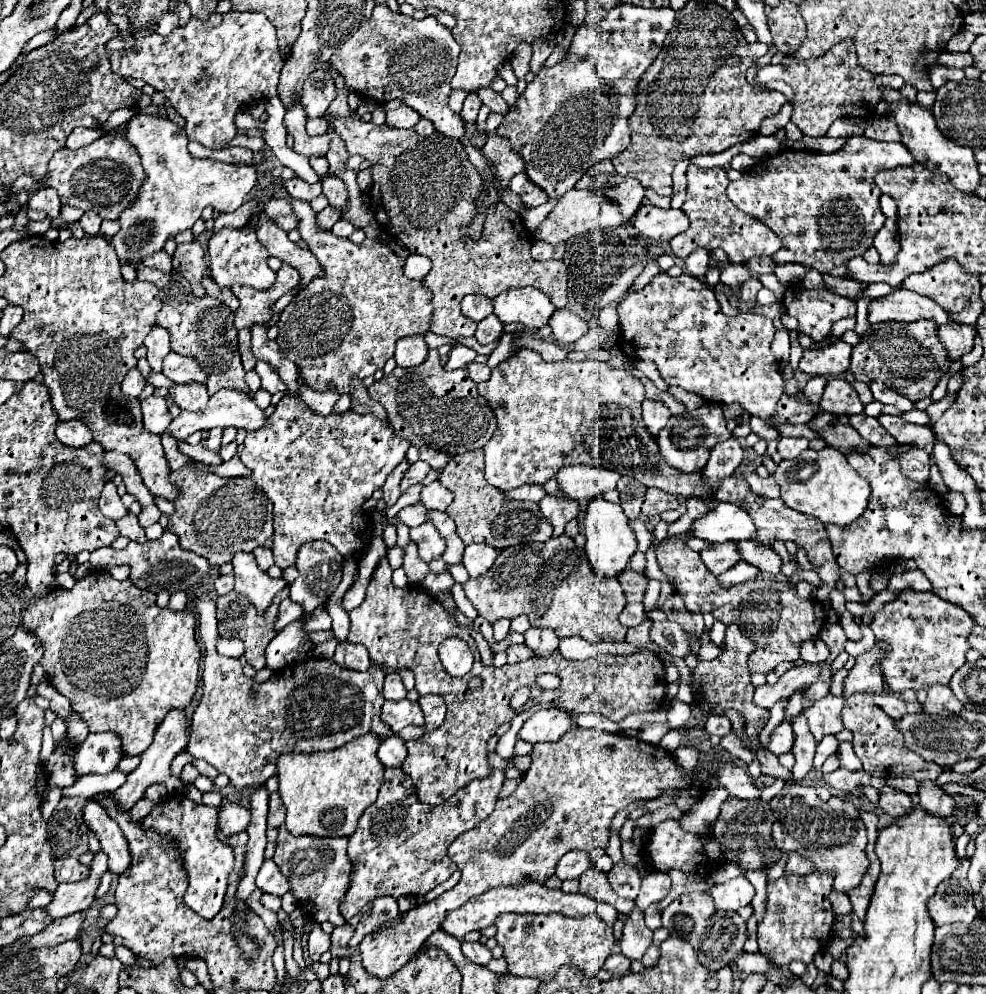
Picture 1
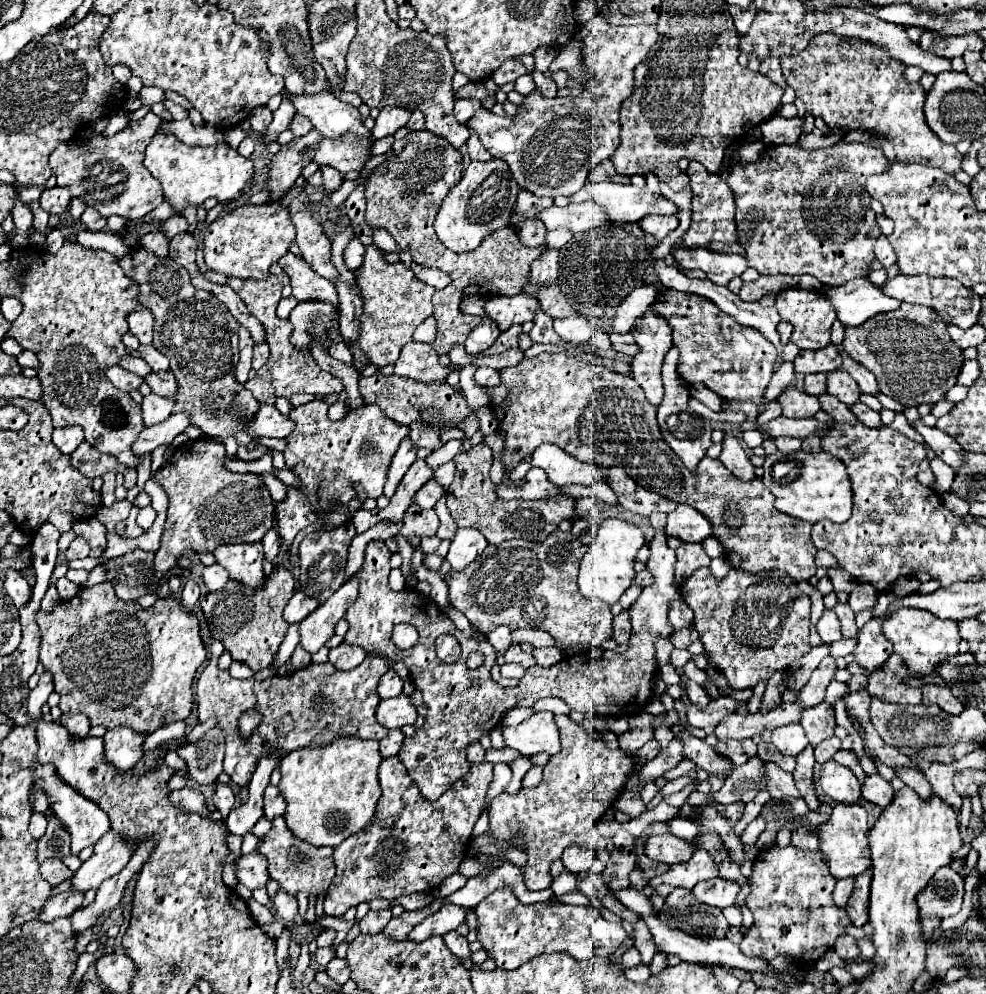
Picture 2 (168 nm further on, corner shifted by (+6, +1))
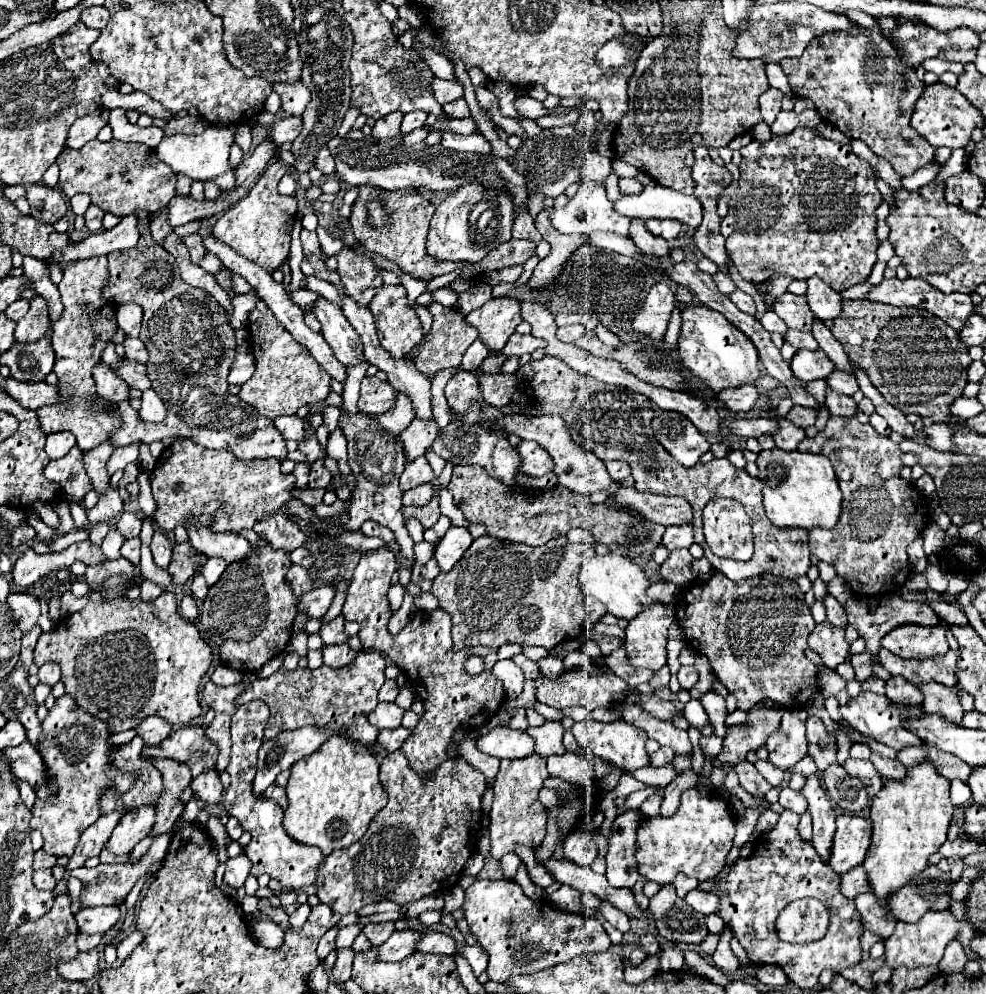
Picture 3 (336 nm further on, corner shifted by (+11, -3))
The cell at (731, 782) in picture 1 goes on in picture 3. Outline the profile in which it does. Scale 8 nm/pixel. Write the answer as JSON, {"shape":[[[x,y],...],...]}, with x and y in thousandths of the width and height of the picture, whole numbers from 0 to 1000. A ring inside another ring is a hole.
{"shape":[[[633,712],[633,724],[641,730],[651,732],[657,742],[669,746],[671,751],[680,751],[686,755],[686,759],[696,759],[702,755],[702,748],[698,744],[698,736],[686,732],[677,724],[667,724],[661,718],[653,716],[651,712]]]}

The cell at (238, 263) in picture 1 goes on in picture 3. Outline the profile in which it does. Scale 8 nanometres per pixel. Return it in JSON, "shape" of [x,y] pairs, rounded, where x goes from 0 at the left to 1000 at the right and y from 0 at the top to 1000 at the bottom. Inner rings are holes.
{"shape":[[[278,161],[266,179],[260,183],[260,187],[254,191],[249,199],[239,203],[235,211],[229,211],[225,219],[217,225],[215,235],[225,241],[227,245],[235,247],[239,254],[243,254],[247,260],[260,264],[270,274],[278,274],[286,268],[288,260],[294,254],[294,233],[296,225],[300,221],[302,203],[298,197],[286,197],[282,193],[282,183],[290,175],[290,167]]]}

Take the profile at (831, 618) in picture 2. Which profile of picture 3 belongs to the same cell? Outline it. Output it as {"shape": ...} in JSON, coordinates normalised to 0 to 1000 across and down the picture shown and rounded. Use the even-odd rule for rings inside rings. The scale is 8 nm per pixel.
{"shape":[[[840,624],[830,628],[824,634],[824,638],[819,640],[819,652],[824,652],[828,658],[832,658],[834,666],[844,674],[852,666],[856,666],[862,656],[862,648],[858,646],[856,632],[844,630]]]}

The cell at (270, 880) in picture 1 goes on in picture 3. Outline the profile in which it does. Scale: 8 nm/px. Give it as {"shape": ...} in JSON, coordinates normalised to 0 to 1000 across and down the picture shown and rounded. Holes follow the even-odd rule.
{"shape":[[[243,859],[239,863],[231,863],[227,871],[229,871],[227,887],[233,889],[233,891],[237,891],[237,893],[243,893],[247,889],[247,885],[252,883],[252,879],[254,879],[256,867],[247,859]]]}

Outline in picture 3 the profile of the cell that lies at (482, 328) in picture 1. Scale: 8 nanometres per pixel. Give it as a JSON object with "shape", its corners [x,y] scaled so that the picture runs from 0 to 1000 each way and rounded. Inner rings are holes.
{"shape":[[[483,342],[483,344],[479,344],[479,346],[475,348],[475,352],[473,352],[471,360],[469,360],[467,370],[469,370],[469,372],[475,372],[475,374],[483,374],[483,372],[487,370],[489,362],[491,362],[495,356],[497,356],[495,350],[493,350],[487,342]]]}

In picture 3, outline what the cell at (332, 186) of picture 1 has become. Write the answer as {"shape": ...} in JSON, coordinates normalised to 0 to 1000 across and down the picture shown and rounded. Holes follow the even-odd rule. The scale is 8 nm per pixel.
{"shape":[[[331,147],[323,151],[318,165],[320,165],[323,171],[327,171],[327,175],[331,175],[331,177],[339,175],[339,159],[337,159],[337,155],[335,155],[335,151]]]}

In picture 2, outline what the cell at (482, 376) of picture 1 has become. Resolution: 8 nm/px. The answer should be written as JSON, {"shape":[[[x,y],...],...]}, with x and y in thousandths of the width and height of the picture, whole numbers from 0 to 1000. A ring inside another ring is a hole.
{"shape":[[[484,370],[482,384],[486,388],[504,388],[508,382],[506,382],[506,374],[502,370]]]}

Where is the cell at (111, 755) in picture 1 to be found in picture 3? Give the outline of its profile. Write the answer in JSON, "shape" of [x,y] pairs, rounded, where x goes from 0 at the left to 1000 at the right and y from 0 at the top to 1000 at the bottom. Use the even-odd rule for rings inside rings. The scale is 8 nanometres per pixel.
{"shape":[[[150,720],[142,730],[140,738],[146,742],[148,751],[160,751],[174,736],[174,728],[166,726],[162,720]]]}

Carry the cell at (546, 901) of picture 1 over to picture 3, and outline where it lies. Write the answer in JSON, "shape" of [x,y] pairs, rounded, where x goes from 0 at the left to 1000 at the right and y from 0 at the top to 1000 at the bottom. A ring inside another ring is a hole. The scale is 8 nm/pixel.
{"shape":[[[410,936],[410,938],[400,938],[394,948],[383,952],[383,966],[389,968],[400,968],[400,966],[410,966],[418,958],[422,958],[422,948],[426,946],[426,938],[422,936]]]}

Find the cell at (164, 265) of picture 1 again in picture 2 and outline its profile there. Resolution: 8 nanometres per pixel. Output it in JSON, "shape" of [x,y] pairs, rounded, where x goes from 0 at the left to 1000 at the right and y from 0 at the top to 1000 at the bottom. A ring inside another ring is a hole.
{"shape":[[[153,233],[153,235],[147,235],[137,249],[145,249],[145,252],[151,252],[151,254],[157,254],[161,258],[169,258],[169,249],[171,249],[171,241],[167,235],[163,233]]]}

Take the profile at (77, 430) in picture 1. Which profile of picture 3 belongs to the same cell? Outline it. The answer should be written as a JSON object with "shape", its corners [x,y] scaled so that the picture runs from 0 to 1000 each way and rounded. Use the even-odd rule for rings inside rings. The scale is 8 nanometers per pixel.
{"shape":[[[55,435],[47,441],[47,457],[51,463],[67,459],[77,449],[77,441],[73,435]]]}

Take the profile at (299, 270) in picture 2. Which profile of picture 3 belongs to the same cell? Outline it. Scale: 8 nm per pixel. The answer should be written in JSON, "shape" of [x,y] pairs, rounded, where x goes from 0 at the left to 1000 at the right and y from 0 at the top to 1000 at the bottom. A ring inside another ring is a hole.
{"shape":[[[325,300],[320,304],[318,316],[327,326],[329,340],[333,342],[333,346],[337,348],[341,360],[349,368],[361,368],[365,364],[371,364],[369,354],[367,354],[369,348],[365,344],[365,338],[355,328],[355,324],[351,322],[351,318],[349,318],[349,314],[345,310],[341,310],[331,300]]]}

